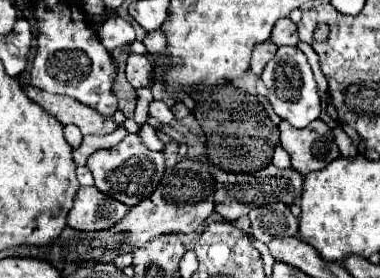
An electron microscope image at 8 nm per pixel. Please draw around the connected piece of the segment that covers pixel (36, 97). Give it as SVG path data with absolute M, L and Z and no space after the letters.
M27 86L25 88L27 96L39 104L47 114L55 116L63 126L75 124L83 134L111 134L117 130L117 124L113 118L101 116L97 110L69 98L69 96L59 96L59 94L49 94L39 88Z

